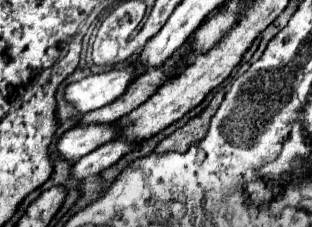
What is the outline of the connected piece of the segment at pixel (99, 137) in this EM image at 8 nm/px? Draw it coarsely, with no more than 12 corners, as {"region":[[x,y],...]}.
{"region":[[112,124],[74,126],[56,152],[78,160],[108,142]]}

